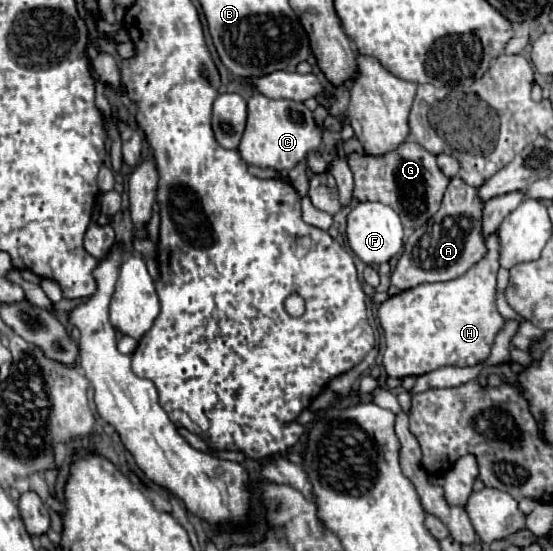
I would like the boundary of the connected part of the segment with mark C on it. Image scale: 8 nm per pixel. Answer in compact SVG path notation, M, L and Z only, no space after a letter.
M261 93L251 95L247 101L247 129L239 145L239 153L249 165L289 171L319 145L321 131L315 127L313 115L305 105L297 105L295 101L269 99Z

